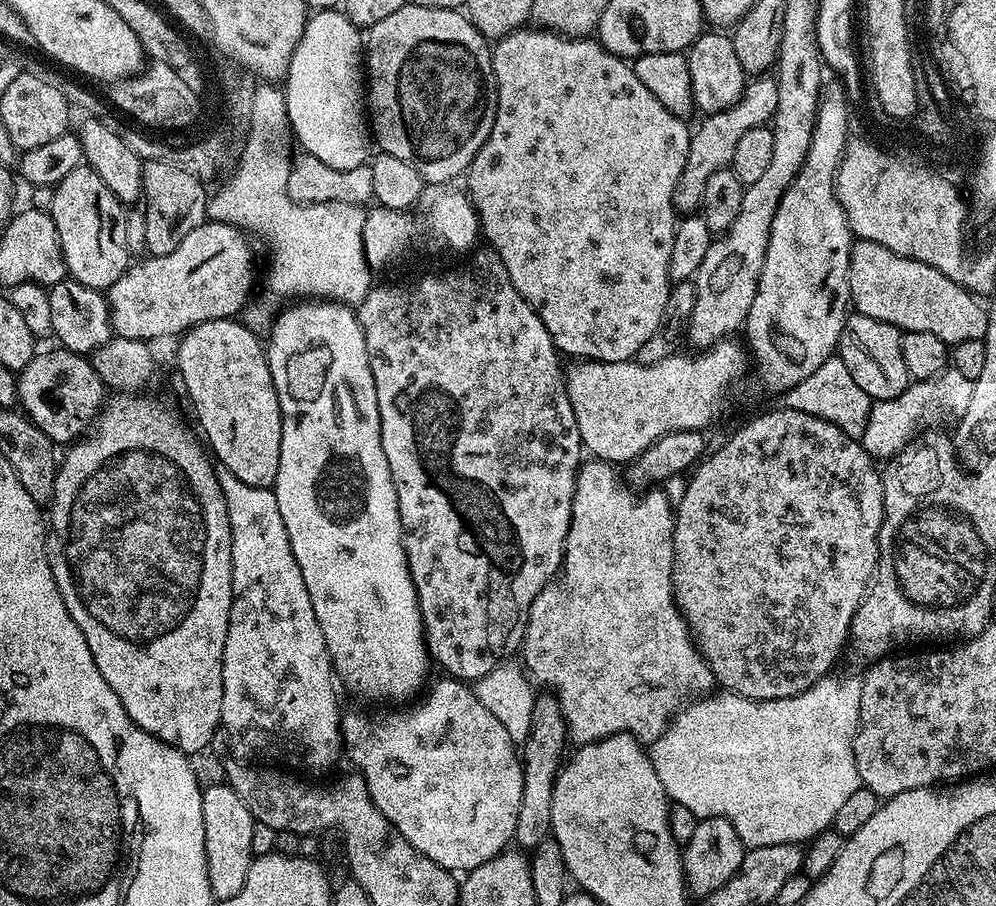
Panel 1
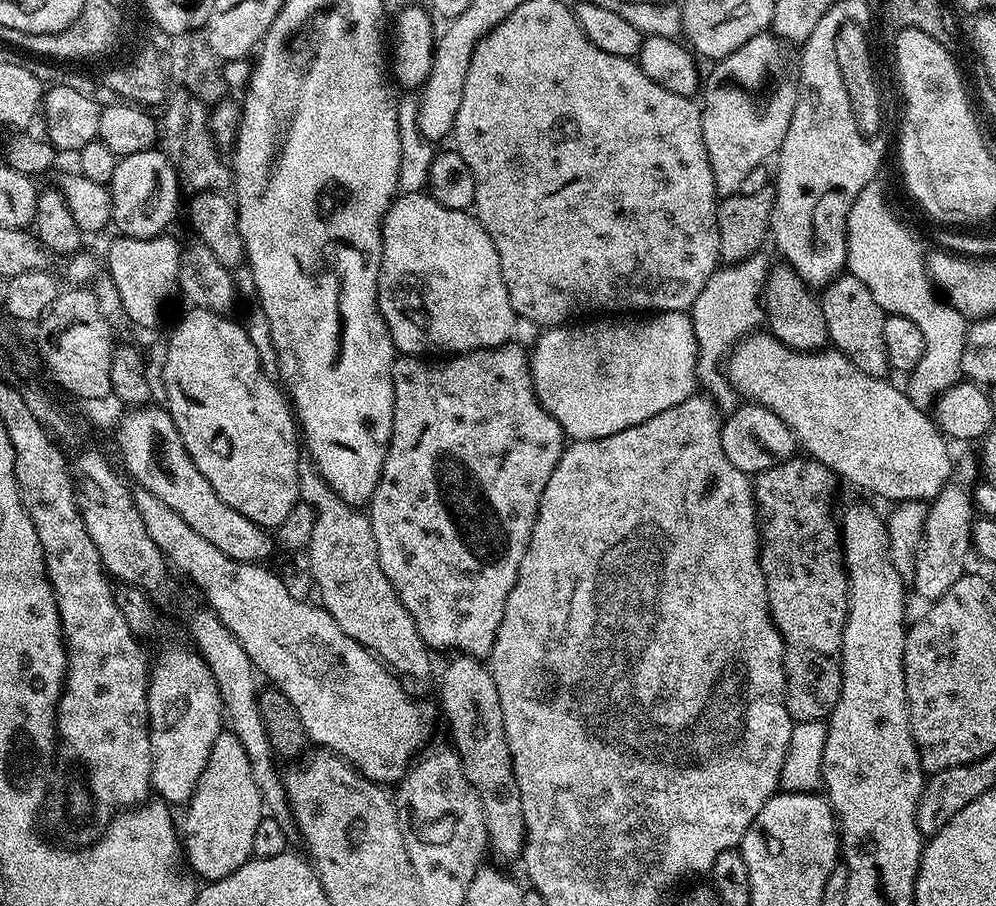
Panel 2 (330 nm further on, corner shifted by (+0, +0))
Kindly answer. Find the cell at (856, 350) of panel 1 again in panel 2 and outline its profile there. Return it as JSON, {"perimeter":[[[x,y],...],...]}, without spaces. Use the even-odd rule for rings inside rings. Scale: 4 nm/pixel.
{"perimeter":[[[841,274],[834,283],[819,297],[822,314],[826,314],[826,330],[831,347],[841,352],[862,374],[870,374],[881,378],[889,375],[886,358],[886,342],[882,339],[882,326],[886,315],[882,306],[874,302],[874,294],[858,282],[851,274]]]}

